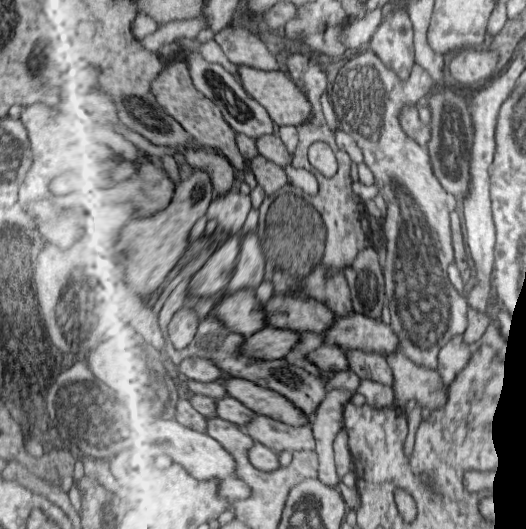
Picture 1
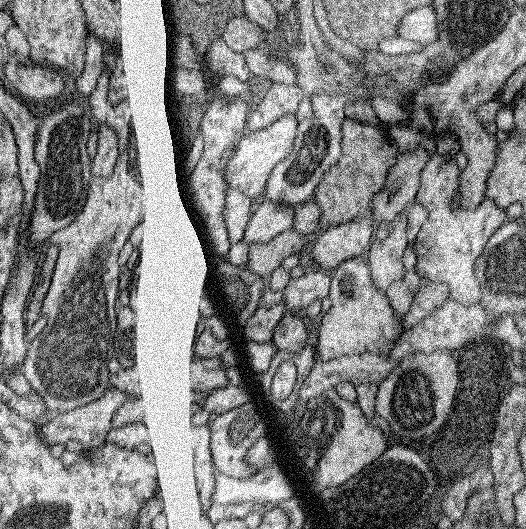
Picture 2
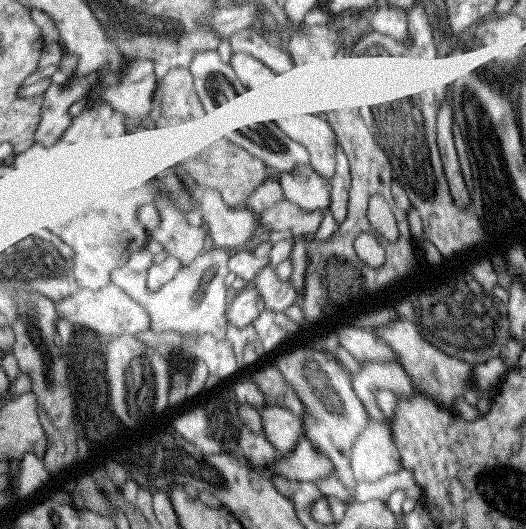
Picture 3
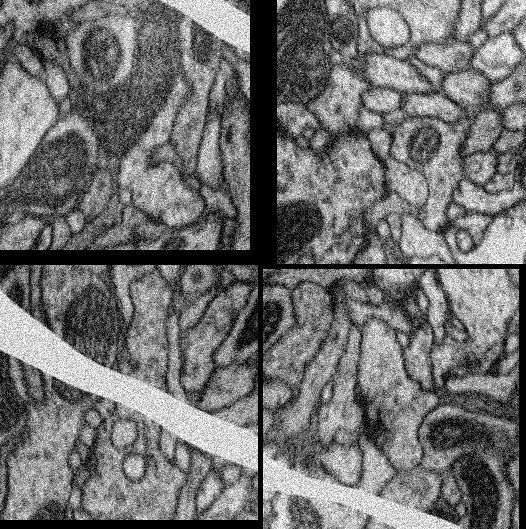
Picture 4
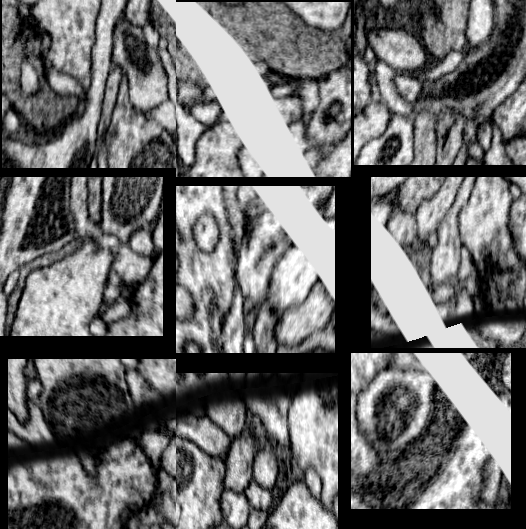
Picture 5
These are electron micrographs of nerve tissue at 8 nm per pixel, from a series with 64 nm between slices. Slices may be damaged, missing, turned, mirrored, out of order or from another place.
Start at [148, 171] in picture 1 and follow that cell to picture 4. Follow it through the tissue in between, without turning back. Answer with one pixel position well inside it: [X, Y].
[343, 412]

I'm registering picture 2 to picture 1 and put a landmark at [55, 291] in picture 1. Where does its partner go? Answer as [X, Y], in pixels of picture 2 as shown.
[434, 387]

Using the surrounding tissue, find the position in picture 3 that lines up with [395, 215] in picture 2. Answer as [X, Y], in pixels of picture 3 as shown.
[180, 213]

